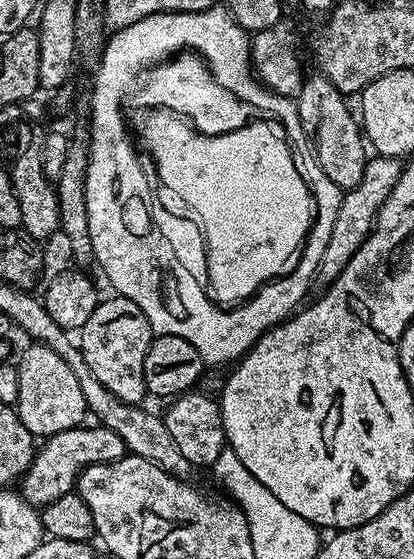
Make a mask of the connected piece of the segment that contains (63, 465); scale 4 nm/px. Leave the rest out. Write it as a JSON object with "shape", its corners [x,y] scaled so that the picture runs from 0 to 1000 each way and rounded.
{"shape":[[[246,762],[210,764],[147,769],[147,776],[111,782],[106,794],[114,796],[106,801],[101,796],[87,807],[80,826],[51,860],[51,886],[60,898],[99,912],[118,898],[138,898],[138,891],[184,878],[191,850],[215,834],[283,826],[295,816],[309,814],[302,791],[273,769]]]}

